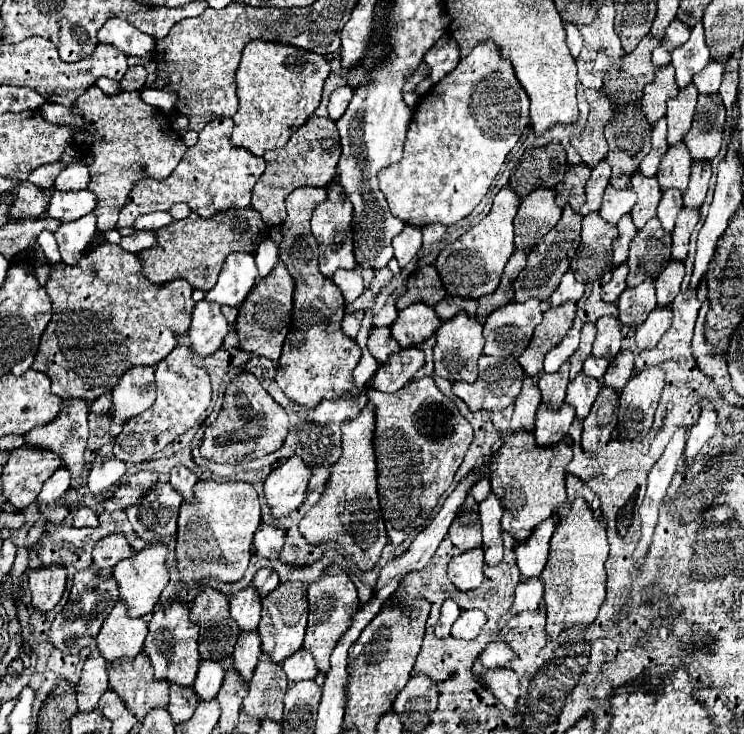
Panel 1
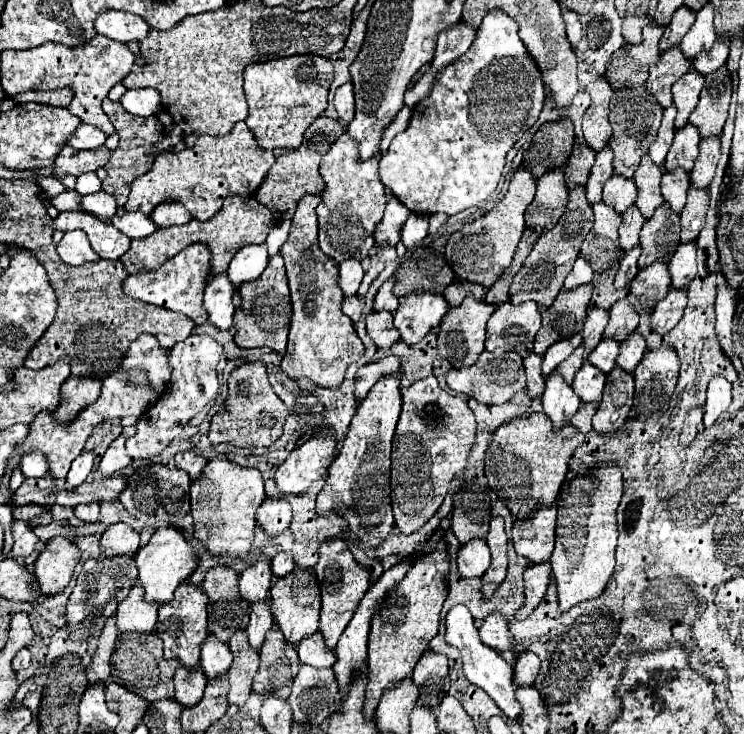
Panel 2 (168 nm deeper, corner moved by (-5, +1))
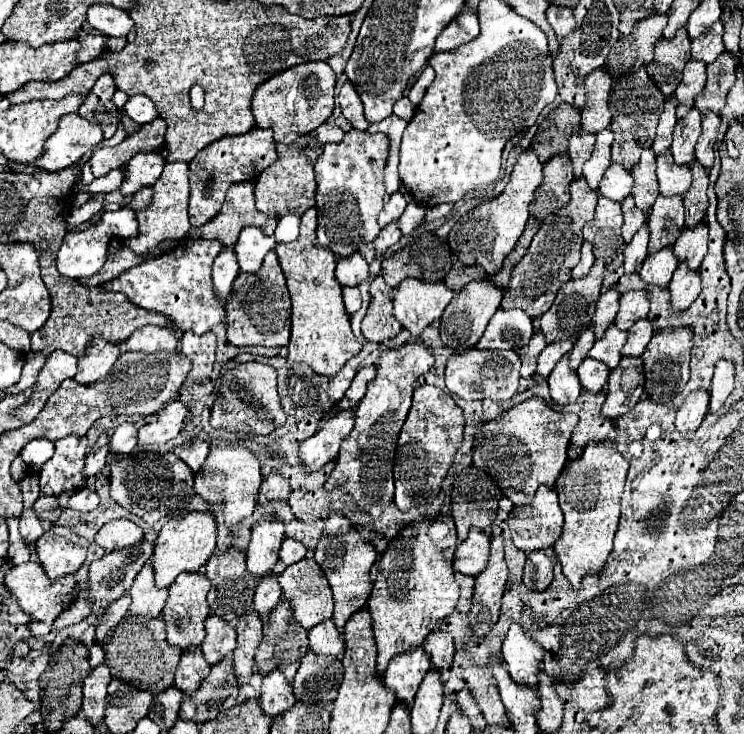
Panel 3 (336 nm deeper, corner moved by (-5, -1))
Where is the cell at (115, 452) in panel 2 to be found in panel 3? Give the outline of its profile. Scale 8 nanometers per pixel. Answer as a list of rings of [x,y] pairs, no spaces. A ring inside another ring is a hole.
[[[122,422],[112,434],[110,452],[118,452],[122,456],[132,454],[132,450],[136,448],[136,434],[138,434],[138,428],[134,422]]]

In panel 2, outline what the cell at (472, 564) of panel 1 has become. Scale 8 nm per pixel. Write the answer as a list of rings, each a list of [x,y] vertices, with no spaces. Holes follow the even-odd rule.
[[[476,538],[458,550],[458,574],[460,578],[482,576],[490,566],[490,550],[484,540]]]

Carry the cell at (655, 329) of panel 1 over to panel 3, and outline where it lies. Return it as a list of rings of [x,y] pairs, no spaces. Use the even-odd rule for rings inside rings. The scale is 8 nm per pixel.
[[[680,262],[668,288],[672,294],[672,308],[686,310],[702,292],[702,280],[700,280],[698,270],[690,270],[686,262]]]

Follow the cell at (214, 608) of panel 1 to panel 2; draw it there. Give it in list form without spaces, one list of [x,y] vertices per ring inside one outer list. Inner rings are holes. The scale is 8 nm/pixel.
[[[226,566],[208,570],[202,590],[208,596],[208,634],[228,642],[234,632],[246,630],[250,606],[240,598],[238,576]]]

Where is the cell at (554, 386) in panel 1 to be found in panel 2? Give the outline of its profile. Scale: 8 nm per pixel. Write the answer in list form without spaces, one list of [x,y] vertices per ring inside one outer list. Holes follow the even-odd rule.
[[[578,346],[578,348],[570,354],[570,358],[566,358],[566,360],[556,368],[556,372],[566,380],[566,384],[572,384],[572,382],[574,382],[574,376],[576,376],[576,372],[578,372],[580,366],[582,366],[582,354],[584,354],[584,348]]]

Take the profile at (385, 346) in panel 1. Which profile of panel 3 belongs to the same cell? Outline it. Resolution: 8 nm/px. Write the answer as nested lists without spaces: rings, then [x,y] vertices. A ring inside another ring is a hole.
[[[376,292],[362,320],[364,338],[372,342],[384,342],[394,338],[400,332],[400,328],[400,322],[392,314],[392,300],[386,294]]]

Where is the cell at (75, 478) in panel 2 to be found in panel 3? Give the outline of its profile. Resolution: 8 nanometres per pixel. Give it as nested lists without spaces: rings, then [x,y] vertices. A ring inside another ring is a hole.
[[[102,434],[102,436],[98,438],[98,442],[92,446],[90,454],[86,456],[86,472],[84,472],[84,474],[86,474],[88,478],[96,476],[96,474],[104,468],[106,460],[108,460],[108,452],[110,452],[108,442],[110,442],[110,438],[108,438],[106,434]]]

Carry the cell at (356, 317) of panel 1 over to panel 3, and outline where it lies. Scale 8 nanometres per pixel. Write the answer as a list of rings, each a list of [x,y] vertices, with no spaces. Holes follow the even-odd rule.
[[[344,286],[344,288],[342,288],[342,294],[344,294],[346,312],[348,312],[348,314],[354,314],[354,312],[360,308],[360,304],[362,304],[362,300],[360,300],[360,290],[358,290],[358,288],[352,288],[352,286]]]

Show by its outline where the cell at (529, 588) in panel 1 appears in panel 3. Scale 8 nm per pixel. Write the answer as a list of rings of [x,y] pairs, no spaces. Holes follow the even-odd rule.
[[[542,550],[530,552],[524,566],[524,584],[530,590],[546,590],[552,582],[552,568],[554,562]]]

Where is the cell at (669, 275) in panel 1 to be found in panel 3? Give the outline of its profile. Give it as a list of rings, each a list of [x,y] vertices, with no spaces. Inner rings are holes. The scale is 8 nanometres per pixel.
[[[700,222],[700,226],[696,228],[684,228],[674,244],[674,254],[678,256],[680,262],[688,262],[688,266],[696,270],[700,268],[706,256],[706,240],[708,240],[706,222]]]

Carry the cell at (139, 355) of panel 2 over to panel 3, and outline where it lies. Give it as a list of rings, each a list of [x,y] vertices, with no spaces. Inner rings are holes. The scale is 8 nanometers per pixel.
[[[144,326],[134,330],[134,334],[126,340],[126,350],[144,350],[152,352],[174,352],[178,348],[176,330],[162,326]]]

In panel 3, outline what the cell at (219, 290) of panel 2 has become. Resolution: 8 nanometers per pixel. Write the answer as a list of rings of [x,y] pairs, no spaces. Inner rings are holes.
[[[224,248],[216,260],[214,260],[214,268],[212,268],[212,278],[214,278],[214,288],[216,294],[222,302],[230,300],[232,294],[232,282],[238,276],[240,268],[238,268],[238,258],[234,254],[234,248]]]

